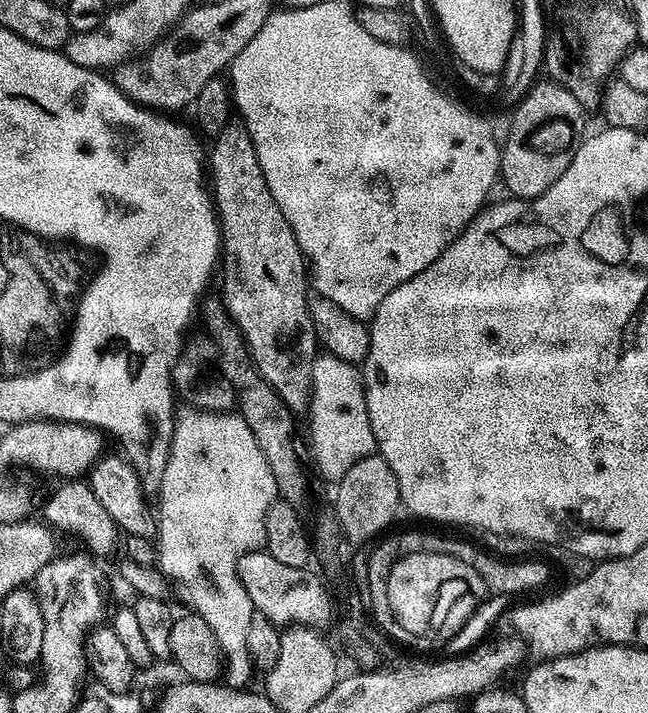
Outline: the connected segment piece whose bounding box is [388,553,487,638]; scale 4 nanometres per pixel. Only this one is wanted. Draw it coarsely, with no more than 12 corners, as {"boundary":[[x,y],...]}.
{"boundary":[[446,554],[401,555],[390,570],[394,619],[409,637],[432,624],[451,580],[477,598],[478,571]]}

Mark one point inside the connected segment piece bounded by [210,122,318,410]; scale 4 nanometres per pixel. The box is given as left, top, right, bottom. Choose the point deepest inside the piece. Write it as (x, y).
(266, 285)

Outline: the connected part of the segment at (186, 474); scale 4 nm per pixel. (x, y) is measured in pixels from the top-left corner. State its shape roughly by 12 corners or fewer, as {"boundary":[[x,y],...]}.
{"boundary":[[243,415],[175,417],[158,567],[254,672],[240,560],[274,474]]}

